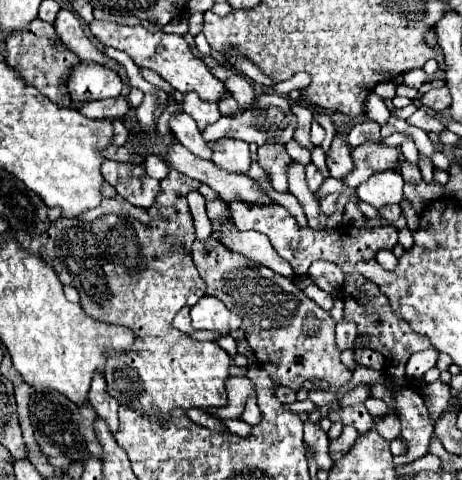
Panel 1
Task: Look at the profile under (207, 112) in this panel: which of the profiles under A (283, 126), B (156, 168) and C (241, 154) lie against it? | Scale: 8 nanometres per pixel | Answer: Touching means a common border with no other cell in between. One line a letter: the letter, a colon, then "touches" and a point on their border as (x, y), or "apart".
A: touches (212, 123)
B: apart
C: apart

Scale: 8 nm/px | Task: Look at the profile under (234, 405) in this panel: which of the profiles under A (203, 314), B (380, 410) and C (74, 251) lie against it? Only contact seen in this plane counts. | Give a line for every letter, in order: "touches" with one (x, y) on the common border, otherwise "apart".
A: apart
B: apart
C: touches (226, 395)

